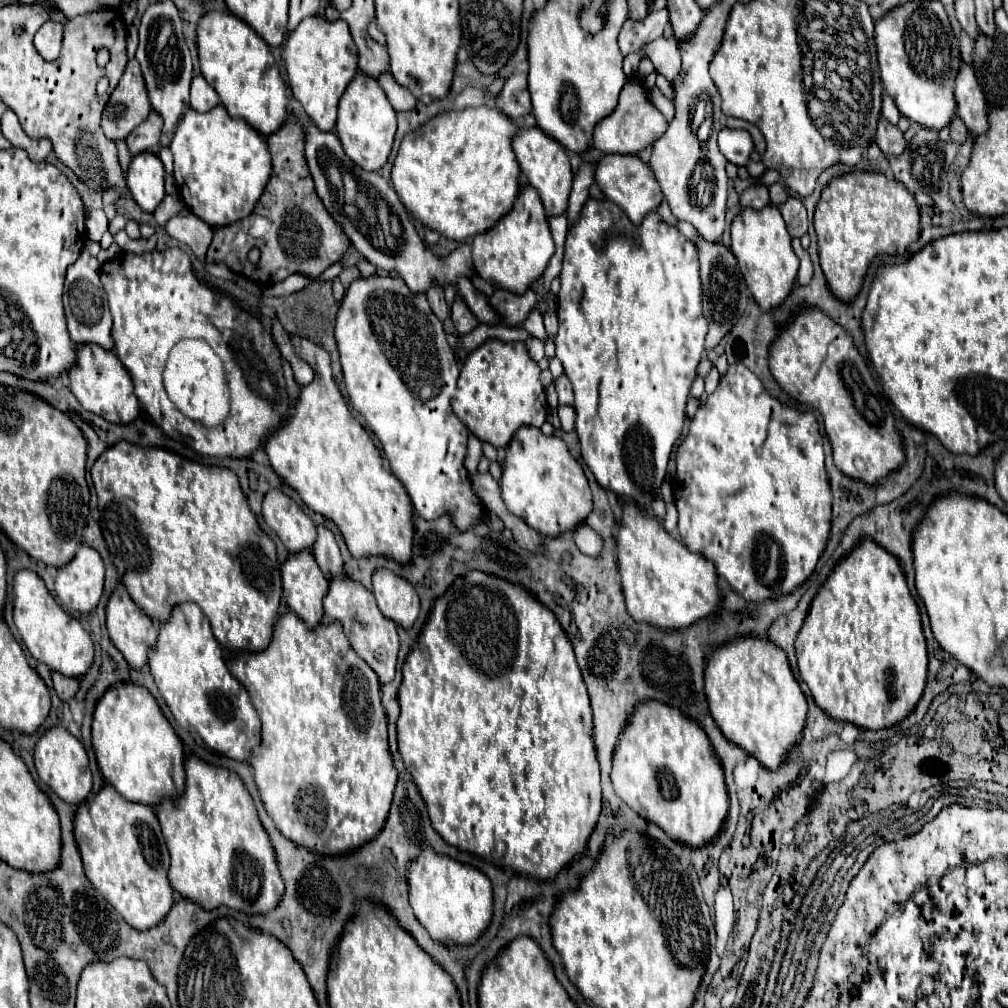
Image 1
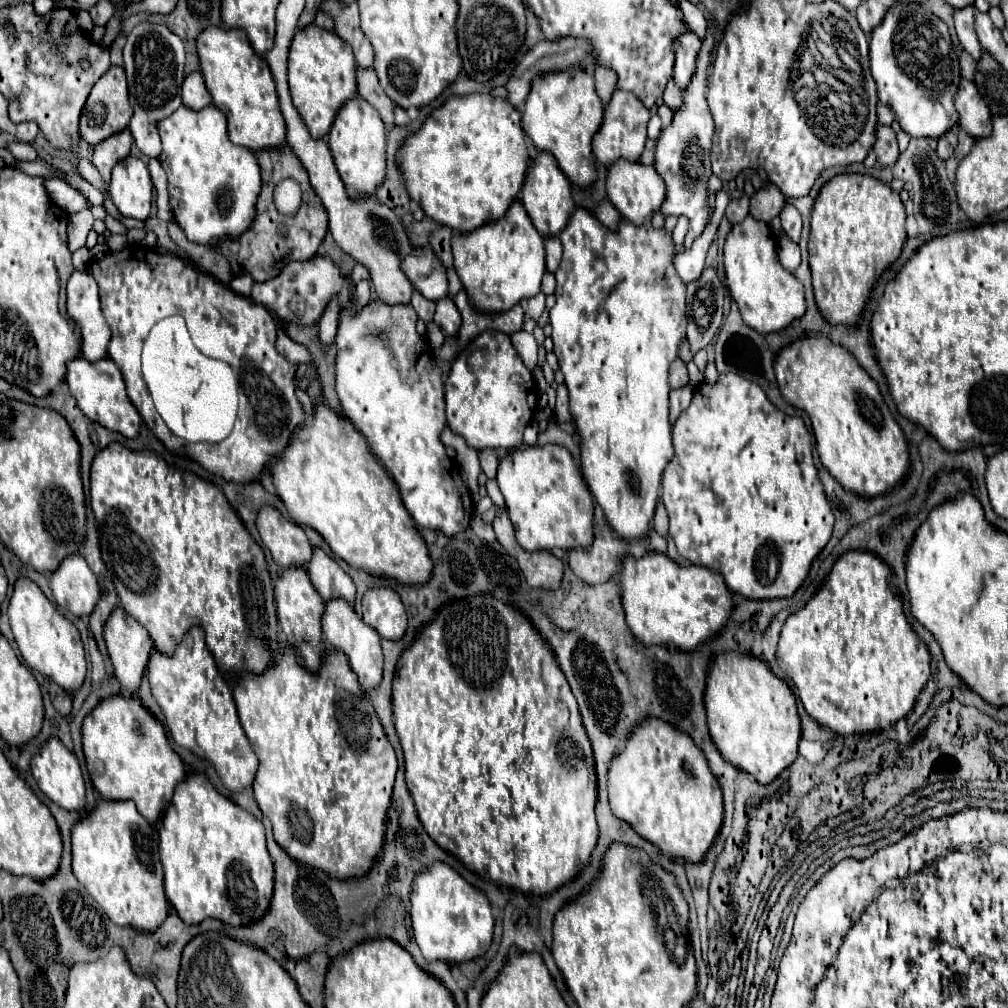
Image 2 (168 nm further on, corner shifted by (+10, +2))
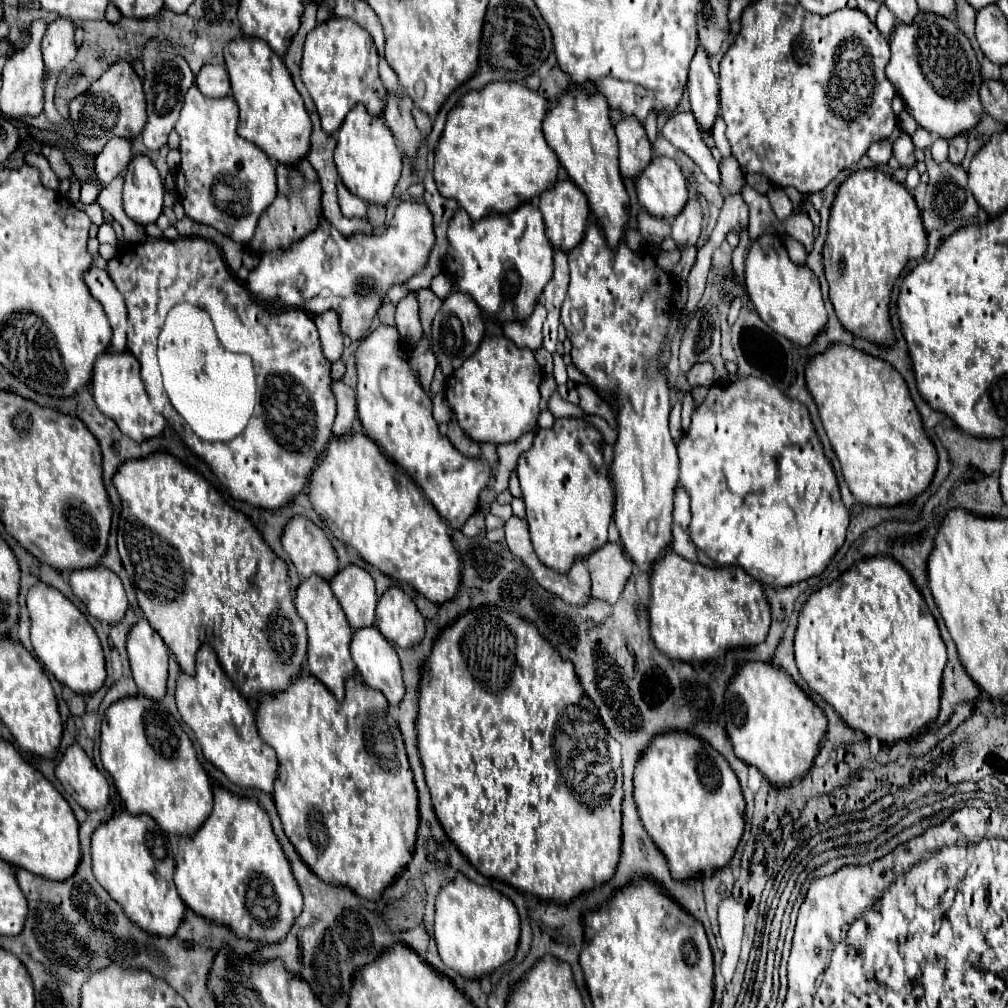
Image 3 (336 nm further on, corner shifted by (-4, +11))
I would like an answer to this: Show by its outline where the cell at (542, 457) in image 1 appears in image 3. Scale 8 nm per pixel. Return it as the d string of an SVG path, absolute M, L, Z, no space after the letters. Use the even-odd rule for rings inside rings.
M558 418L552 430L544 430L532 450L518 460L516 474L522 486L530 536L538 558L558 572L572 568L574 560L586 558L590 552L608 542L608 526L612 522L614 490L608 478L608 466L580 466L578 462L604 462L602 434L580 418ZM574 460L574 474L570 464ZM578 478L578 482L576 482Z

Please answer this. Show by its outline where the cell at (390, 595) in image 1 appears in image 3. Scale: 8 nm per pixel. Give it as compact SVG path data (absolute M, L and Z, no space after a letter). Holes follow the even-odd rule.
M400 588L386 590L378 600L376 628L400 648L414 648L424 638L424 620L410 596Z

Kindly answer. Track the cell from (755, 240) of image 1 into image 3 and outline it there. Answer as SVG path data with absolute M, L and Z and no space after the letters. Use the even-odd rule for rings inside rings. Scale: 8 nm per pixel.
M763 234L748 248L746 254L746 290L760 318L780 336L798 346L808 346L824 330L828 316L822 300L820 282L808 266L796 266L777 234Z

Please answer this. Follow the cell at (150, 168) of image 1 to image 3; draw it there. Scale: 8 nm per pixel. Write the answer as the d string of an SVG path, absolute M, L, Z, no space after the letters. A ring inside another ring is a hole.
M136 156L124 176L122 202L126 214L140 226L152 224L162 212L164 186L156 166L146 156Z

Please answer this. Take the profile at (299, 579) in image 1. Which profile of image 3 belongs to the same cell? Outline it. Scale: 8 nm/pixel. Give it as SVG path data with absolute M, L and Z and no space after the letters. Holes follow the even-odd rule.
M312 576L310 580L302 582L296 590L296 610L308 628L308 668L314 678L318 678L334 696L336 700L344 700L344 684L348 678L356 676L356 666L350 658L350 640L354 630L350 628L340 602L332 594L332 588L326 580Z

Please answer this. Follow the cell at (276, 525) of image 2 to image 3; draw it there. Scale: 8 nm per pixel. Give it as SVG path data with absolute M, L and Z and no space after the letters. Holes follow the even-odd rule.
M296 516L282 534L282 546L288 552L300 580L320 576L330 582L338 574L336 550L322 528L308 518Z

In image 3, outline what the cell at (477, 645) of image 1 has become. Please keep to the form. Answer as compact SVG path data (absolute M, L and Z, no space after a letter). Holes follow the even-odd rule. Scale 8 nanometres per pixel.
M476 608L464 616L460 616L454 624L450 624L448 628L444 628L440 632L440 636L436 638L434 642L434 648L432 648L432 654L428 656L428 662L426 662L426 676L424 676L424 682L420 686L420 712L418 712L418 722L416 722L416 730L418 730L418 750L420 750L420 758L422 758L422 764L424 764L424 772L426 772L426 784L430 788L430 794L432 794L432 804L434 804L434 812L446 832L446 836L450 836L450 840L456 844L456 848L470 860L470 864L484 876L488 878L496 878L496 880L502 880L510 886L514 886L516 890L520 892L526 892L526 894L534 894L538 896L540 900L548 900L548 902L558 902L558 904L568 904L572 898L576 898L578 894L582 892L588 892L596 886L602 886L604 882L608 882L614 872L616 872L616 866L618 866L618 860L620 860L620 844L622 844L622 762L620 762L620 744L608 734L606 726L602 724L602 718L598 712L588 712L588 698L574 674L574 668L568 664L568 660L562 660L560 654L554 650L552 644L548 644L540 632L536 630L534 624L526 622L524 618L520 616L514 616L514 614L506 614L506 612L496 612L496 610L490 610L490 608Z

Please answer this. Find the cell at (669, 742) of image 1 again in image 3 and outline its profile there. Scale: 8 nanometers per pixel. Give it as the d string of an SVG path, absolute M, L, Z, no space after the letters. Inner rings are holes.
M686 732L658 734L636 764L634 800L644 828L666 856L674 880L714 872L734 856L744 832L744 796L734 770L704 740Z

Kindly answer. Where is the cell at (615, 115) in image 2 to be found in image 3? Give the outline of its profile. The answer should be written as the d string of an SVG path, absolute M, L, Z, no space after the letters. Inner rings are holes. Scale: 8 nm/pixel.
M626 116L616 124L616 138L620 148L620 172L622 176L636 180L642 174L642 168L652 160L652 146L644 126L634 116Z

